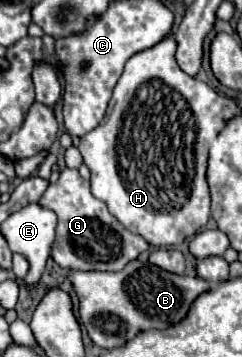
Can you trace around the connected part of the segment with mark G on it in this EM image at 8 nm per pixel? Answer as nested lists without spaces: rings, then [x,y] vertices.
[[[65,168],[57,182],[49,182],[39,204],[57,214],[55,240],[51,244],[51,258],[67,270],[121,270],[149,248],[143,236],[131,234],[121,222],[109,214],[107,206],[91,194],[89,180],[83,180],[79,170]]]

